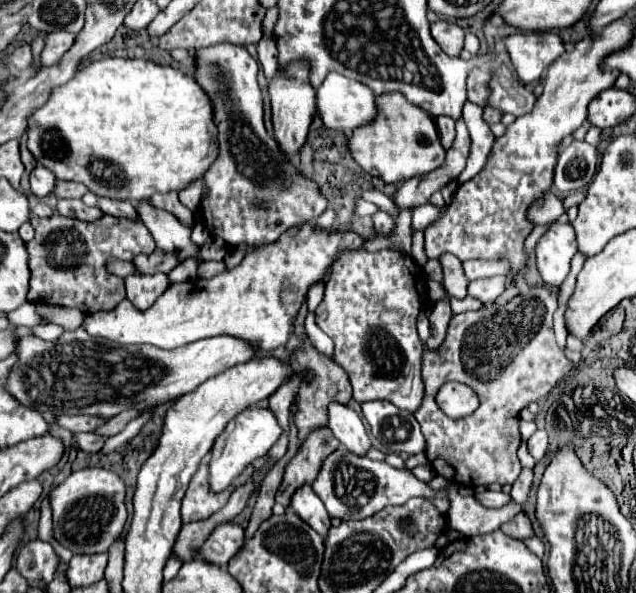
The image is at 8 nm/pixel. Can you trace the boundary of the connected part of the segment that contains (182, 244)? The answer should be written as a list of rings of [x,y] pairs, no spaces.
[[[148,199],[138,201],[136,205],[138,217],[150,231],[152,239],[156,241],[156,247],[162,251],[172,251],[176,249],[180,255],[180,261],[194,257],[198,253],[198,247],[190,241],[190,225],[184,225],[178,217],[172,213],[154,207]]]

